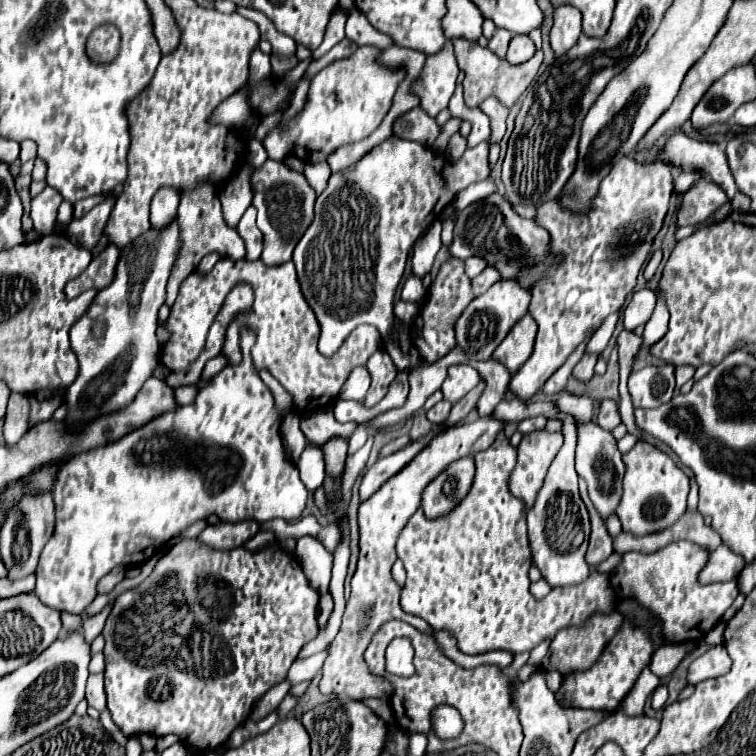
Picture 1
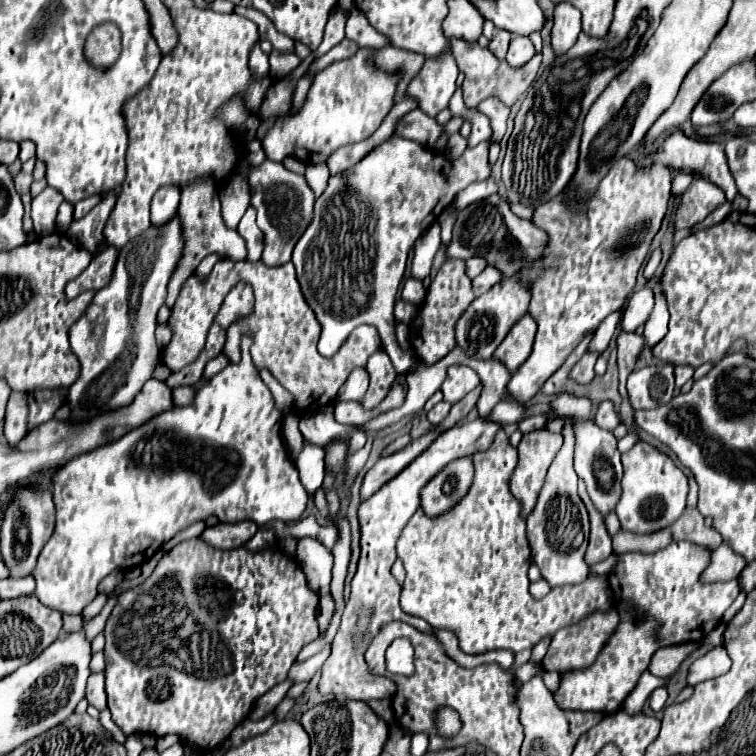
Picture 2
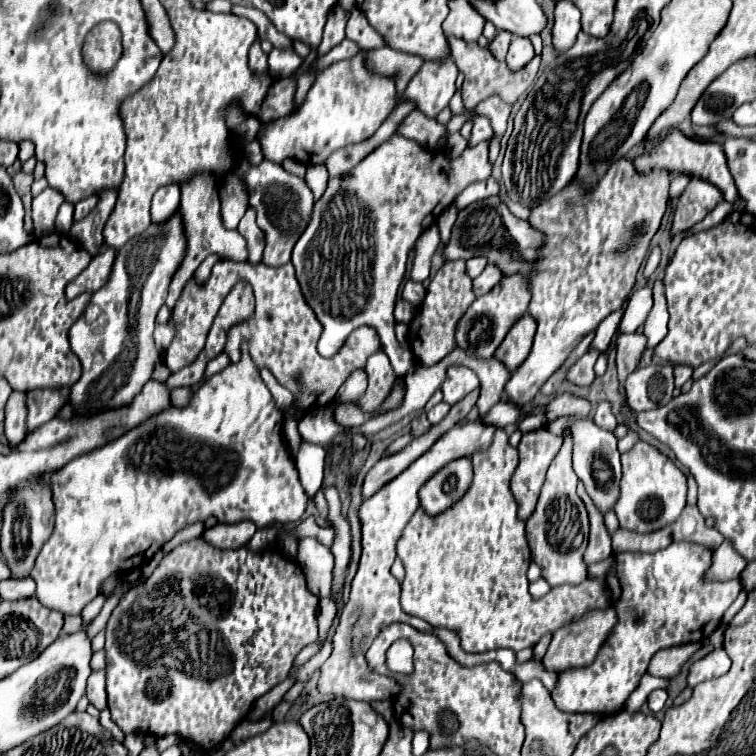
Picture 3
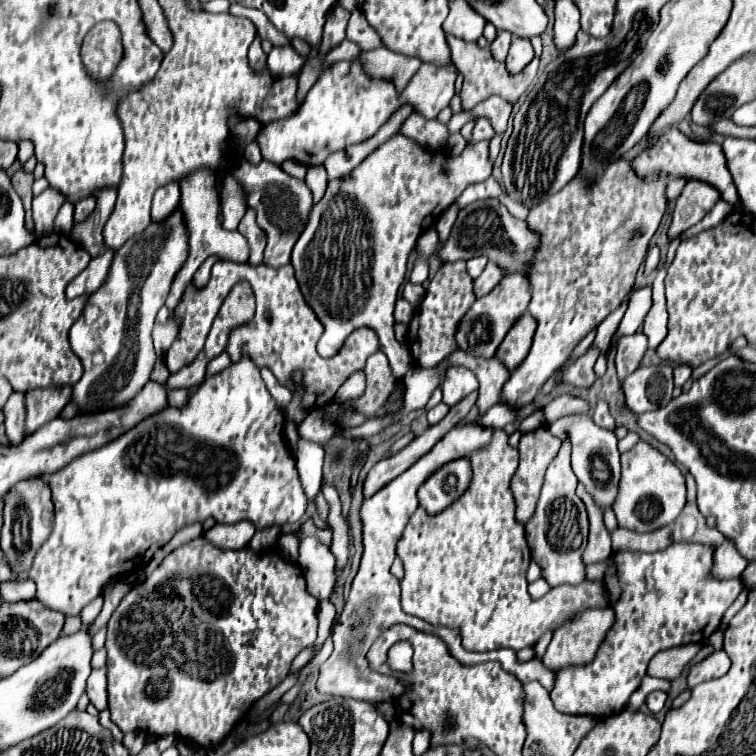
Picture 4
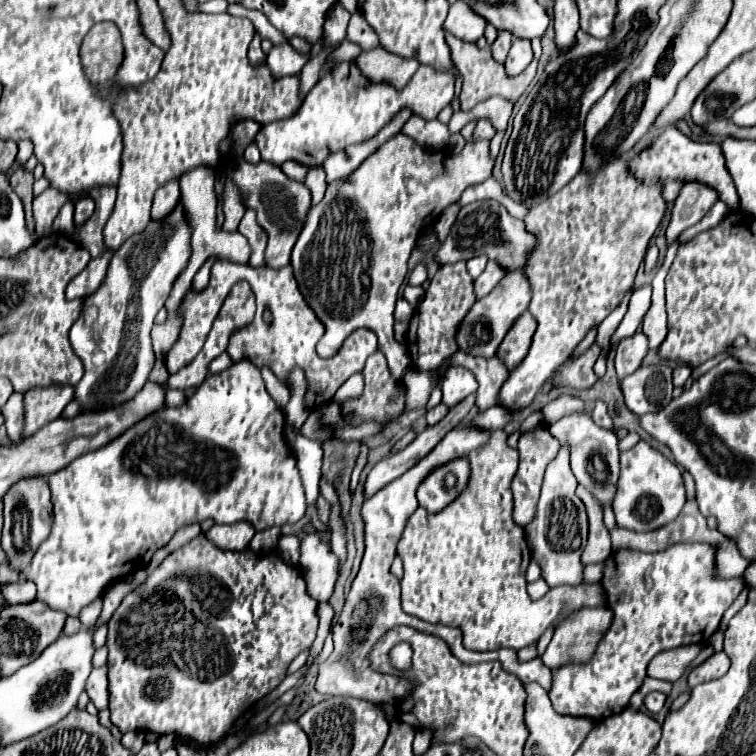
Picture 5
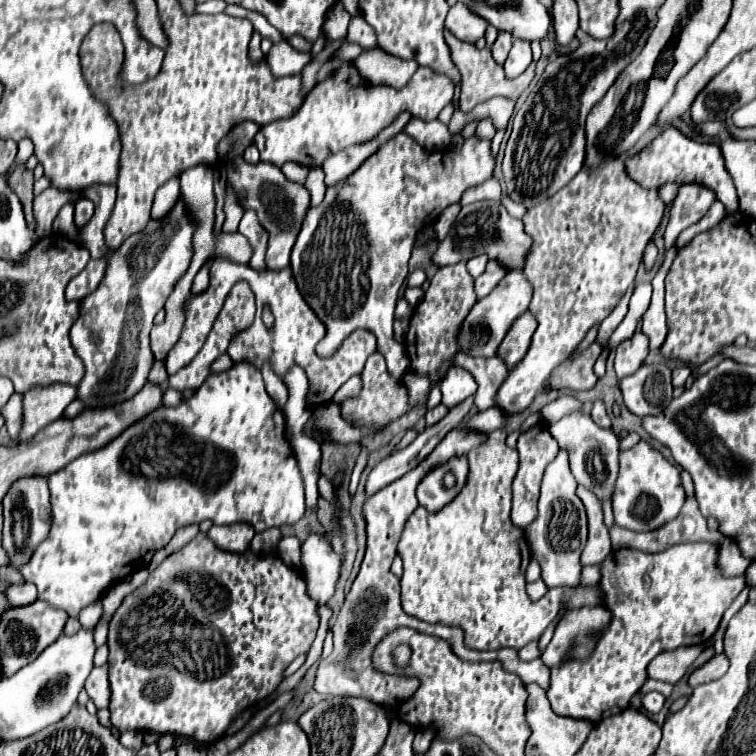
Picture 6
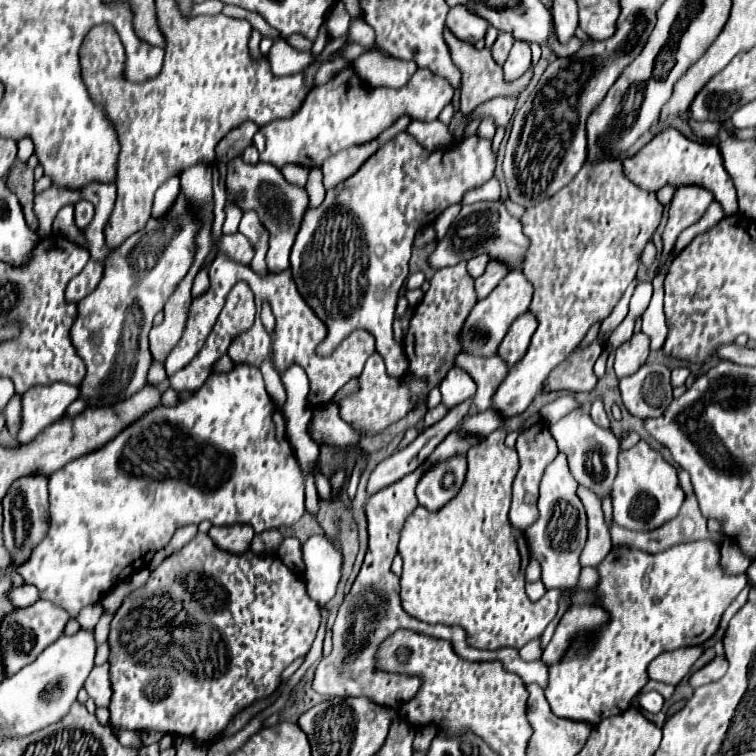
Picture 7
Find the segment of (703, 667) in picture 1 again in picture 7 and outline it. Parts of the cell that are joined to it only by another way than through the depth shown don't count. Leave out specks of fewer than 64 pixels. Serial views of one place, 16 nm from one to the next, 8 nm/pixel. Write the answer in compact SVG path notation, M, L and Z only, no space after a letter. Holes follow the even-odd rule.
M714 658L714 660L712 660L710 664L706 664L702 670L698 670L698 672L694 672L694 674L690 676L690 684L692 684L694 688L698 688L698 686L704 686L704 684L716 682L716 680L720 680L720 678L726 674L726 668L728 668L728 664L726 664L724 658Z

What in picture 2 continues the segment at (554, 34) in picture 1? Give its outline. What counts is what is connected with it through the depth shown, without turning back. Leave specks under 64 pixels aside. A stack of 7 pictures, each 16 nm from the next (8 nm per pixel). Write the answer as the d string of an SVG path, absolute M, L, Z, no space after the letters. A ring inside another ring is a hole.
M568 2L556 4L554 10L554 28L552 28L552 46L556 54L564 54L570 50L582 30L580 24L580 12L576 6Z

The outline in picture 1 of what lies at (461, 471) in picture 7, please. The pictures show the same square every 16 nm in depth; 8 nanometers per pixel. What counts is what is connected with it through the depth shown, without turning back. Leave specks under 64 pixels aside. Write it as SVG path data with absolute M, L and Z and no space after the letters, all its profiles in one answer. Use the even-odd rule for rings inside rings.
M460 458L444 468L422 492L422 510L428 518L438 518L452 510L468 494L474 480L474 460Z

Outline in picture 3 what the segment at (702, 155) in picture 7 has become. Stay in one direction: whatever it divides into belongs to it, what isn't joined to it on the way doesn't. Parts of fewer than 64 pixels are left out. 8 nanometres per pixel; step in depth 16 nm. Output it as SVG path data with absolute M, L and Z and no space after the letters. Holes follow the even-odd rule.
M672 128L668 130L662 140L650 150L650 152L644 152L642 156L638 156L634 160L634 168L636 172L640 174L650 174L652 168L660 168L660 170L666 170L670 176L678 176L678 174L686 174L690 178L700 178L700 180L706 180L710 184L714 184L726 202L734 204L736 198L738 198L738 192L736 192L736 184L732 180L732 174L728 172L728 166L726 166L726 156L724 156L724 150L720 144L716 142L696 142L688 136L684 136L678 128Z

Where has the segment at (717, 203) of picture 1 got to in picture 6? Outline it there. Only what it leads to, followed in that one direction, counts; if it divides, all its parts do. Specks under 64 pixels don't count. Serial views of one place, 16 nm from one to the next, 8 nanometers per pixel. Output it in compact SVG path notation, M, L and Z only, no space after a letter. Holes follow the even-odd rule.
M700 184L680 186L680 190L670 206L670 220L668 220L668 226L664 230L666 252L674 246L676 238L682 230L696 224L706 214L706 210L710 208L710 204L714 200L716 200L714 192L710 192L708 188L704 188Z

